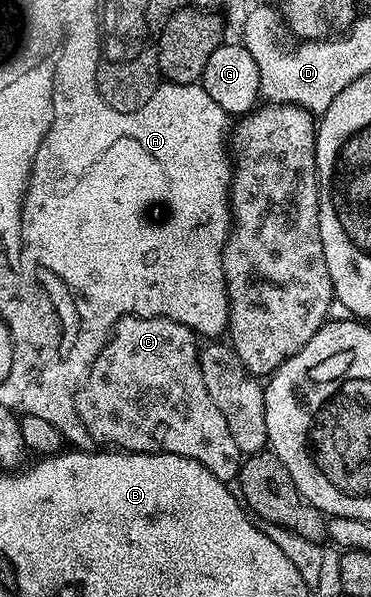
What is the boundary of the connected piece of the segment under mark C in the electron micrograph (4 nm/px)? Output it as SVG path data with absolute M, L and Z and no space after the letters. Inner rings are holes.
M126 316L118 319L113 325L113 332L105 346L99 351L99 355L93 361L89 373L85 377L83 387L77 390L77 414L85 430L92 435L94 442L112 447L117 451L126 453L170 453L171 455L183 455L195 459L195 463L203 463L211 475L215 475L220 481L229 482L237 479L237 472L241 470L243 454L239 447L235 447L235 439L231 439L231 430L227 427L227 419L223 419L223 411L211 403L211 395L207 395L207 387L203 387L203 375L199 371L199 337L193 330L188 329L183 323L172 321L170 317L133 317Z

